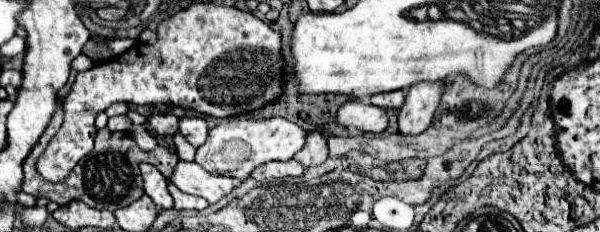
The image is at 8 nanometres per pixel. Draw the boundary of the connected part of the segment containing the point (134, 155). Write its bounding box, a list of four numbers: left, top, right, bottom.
[22,98,178,212]

